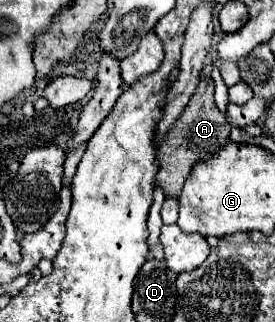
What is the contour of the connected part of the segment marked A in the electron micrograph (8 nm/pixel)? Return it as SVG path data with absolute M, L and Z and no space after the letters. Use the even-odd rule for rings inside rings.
M202 77L196 93L192 95L192 99L188 103L188 107L174 121L174 125L168 129L164 141L160 141L160 145L158 145L160 171L156 175L156 183L164 189L166 195L178 197L186 177L192 171L192 165L196 161L206 159L208 155L216 153L222 145L228 143L228 137L230 137L230 123L226 121L224 113L220 113L214 105L214 79Z

